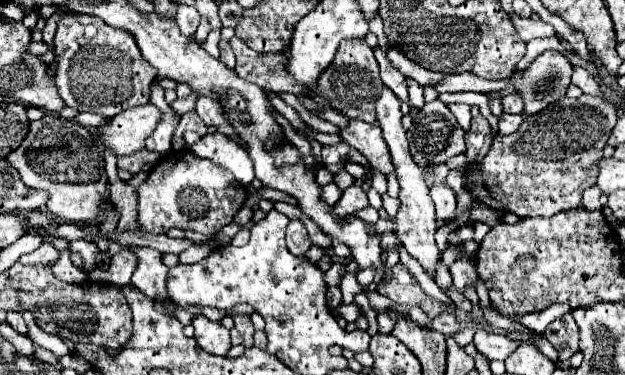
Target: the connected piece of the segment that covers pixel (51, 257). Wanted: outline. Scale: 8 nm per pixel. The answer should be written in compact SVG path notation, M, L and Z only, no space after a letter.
M42 243L36 251L32 251L32 253L28 253L28 255L22 255L20 261L22 261L24 265L34 265L34 263L52 265L52 263L58 261L58 257L60 257L60 251L58 251L54 245Z

